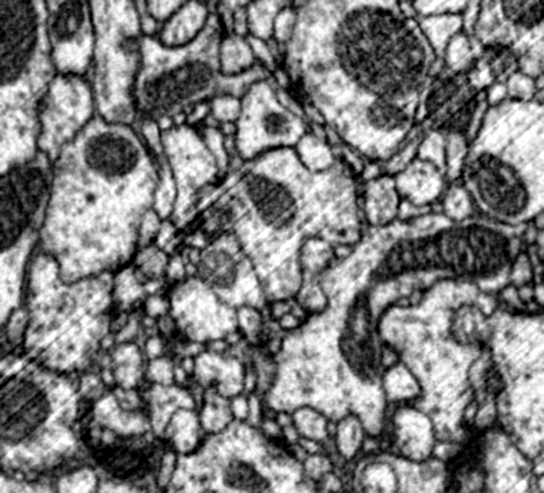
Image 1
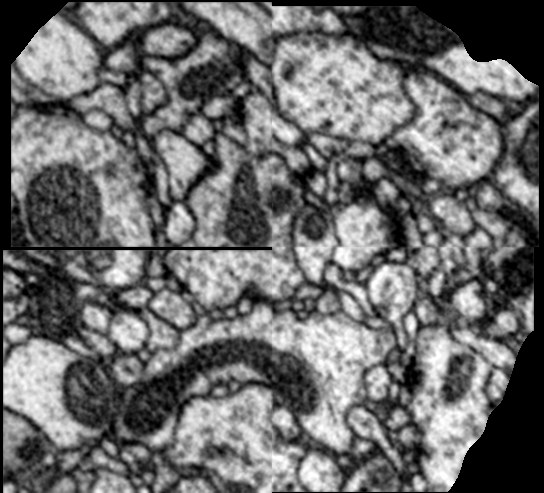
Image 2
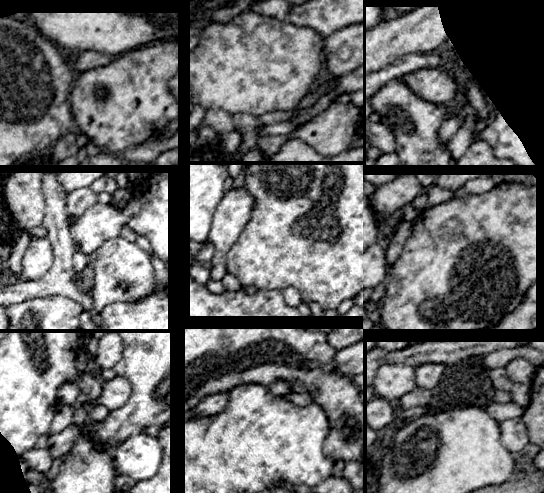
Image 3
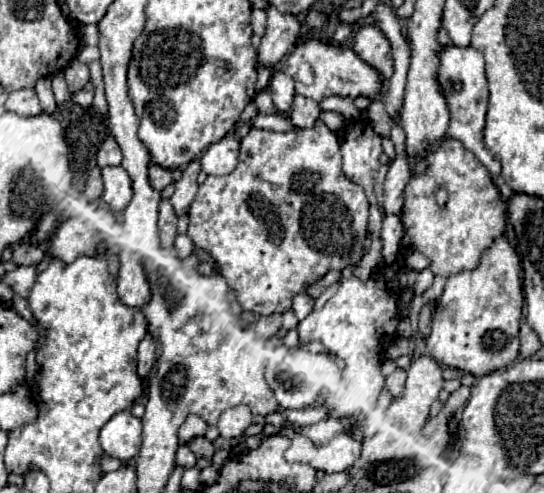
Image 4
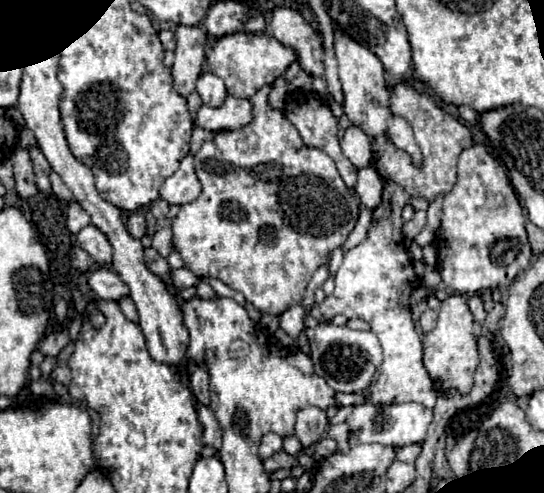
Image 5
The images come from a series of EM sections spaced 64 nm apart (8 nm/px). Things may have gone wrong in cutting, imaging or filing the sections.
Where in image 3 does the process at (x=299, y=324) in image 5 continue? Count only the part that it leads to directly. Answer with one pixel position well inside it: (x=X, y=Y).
(x=233, y=211)

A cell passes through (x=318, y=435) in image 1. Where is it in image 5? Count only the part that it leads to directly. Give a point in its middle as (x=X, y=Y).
(x=311, y=423)

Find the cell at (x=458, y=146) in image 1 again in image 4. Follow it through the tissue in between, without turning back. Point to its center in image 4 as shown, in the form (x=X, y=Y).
(x=93, y=190)

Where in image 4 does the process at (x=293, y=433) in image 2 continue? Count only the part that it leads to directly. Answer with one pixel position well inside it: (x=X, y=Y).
(x=145, y=350)

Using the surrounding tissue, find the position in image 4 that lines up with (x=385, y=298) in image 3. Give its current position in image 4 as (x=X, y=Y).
(x=192, y=155)

